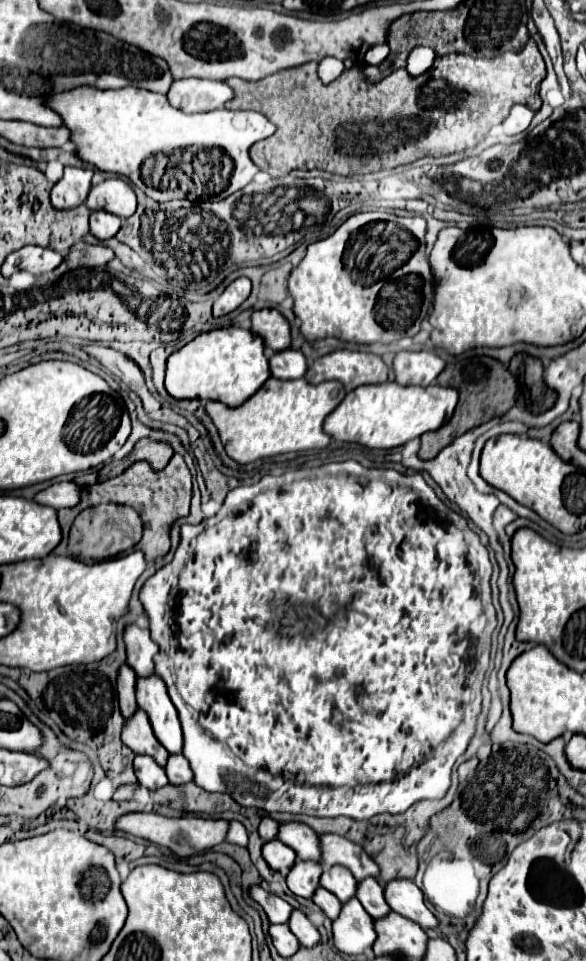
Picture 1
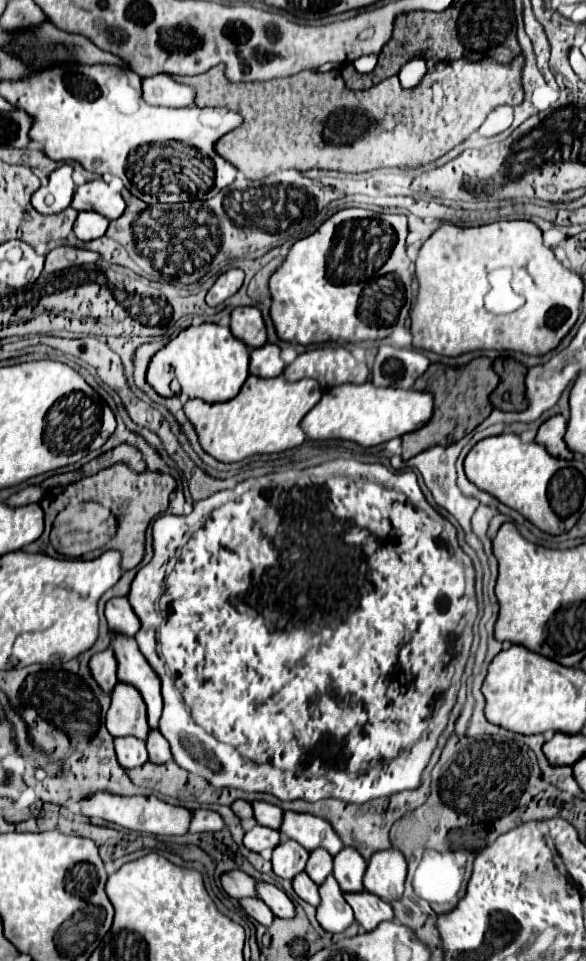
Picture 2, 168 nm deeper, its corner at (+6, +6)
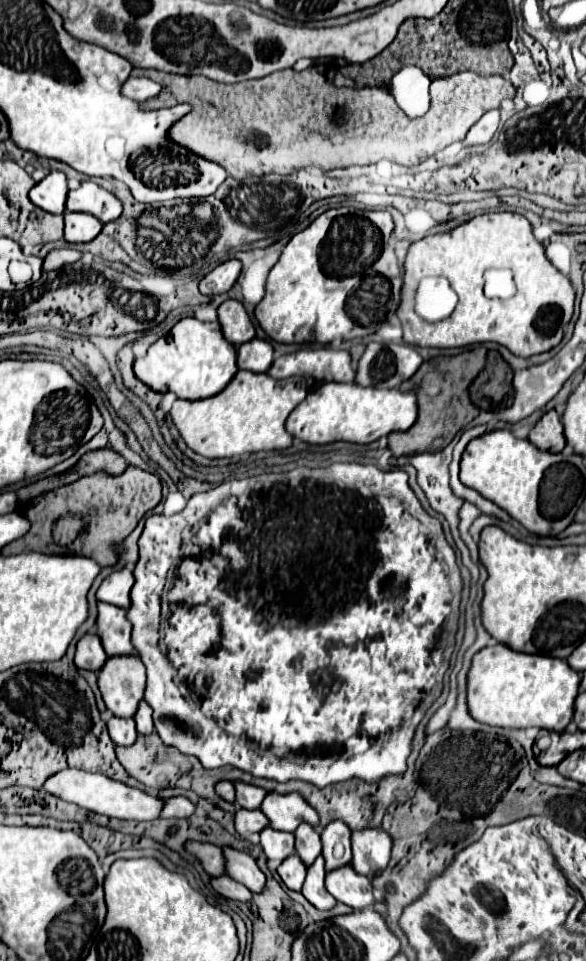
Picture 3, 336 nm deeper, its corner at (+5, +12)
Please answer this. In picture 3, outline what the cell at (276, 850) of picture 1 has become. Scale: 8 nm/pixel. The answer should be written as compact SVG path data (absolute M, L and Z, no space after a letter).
M238 809L234 813L234 825L240 835L244 835L248 831L260 833L268 825L268 819L264 817L264 813L260 809Z

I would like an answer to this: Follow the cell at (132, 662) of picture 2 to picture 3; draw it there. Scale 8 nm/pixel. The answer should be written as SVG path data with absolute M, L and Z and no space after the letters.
M98 601L96 629L106 655L138 655L130 641L132 625L126 621L126 609Z

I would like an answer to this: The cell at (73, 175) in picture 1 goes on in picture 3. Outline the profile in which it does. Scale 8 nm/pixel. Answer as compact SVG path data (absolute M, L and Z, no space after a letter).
M50 171L40 183L36 183L30 189L30 201L54 215L64 213L64 203L66 203L66 175L62 171Z

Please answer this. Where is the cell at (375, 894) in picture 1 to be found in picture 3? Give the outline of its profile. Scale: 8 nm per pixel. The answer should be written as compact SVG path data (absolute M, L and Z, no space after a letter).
M330 821L322 829L322 857L326 859L326 871L342 867L352 861L350 851L350 829L342 821Z

